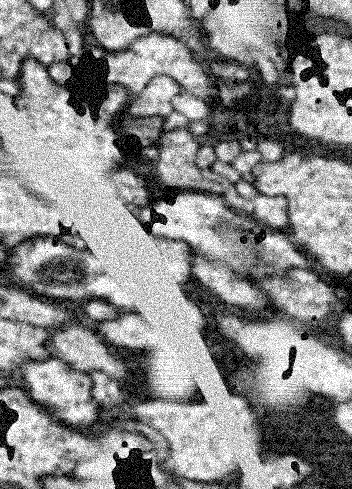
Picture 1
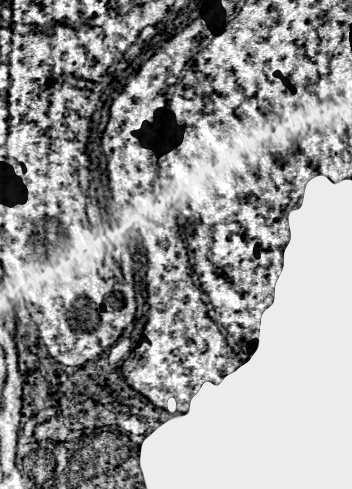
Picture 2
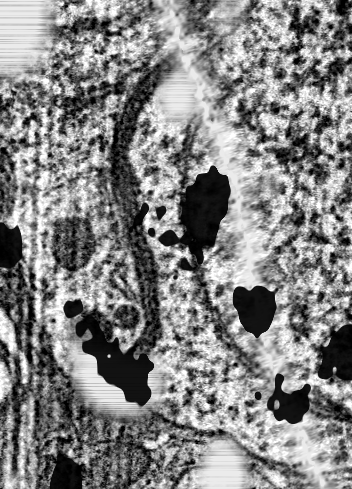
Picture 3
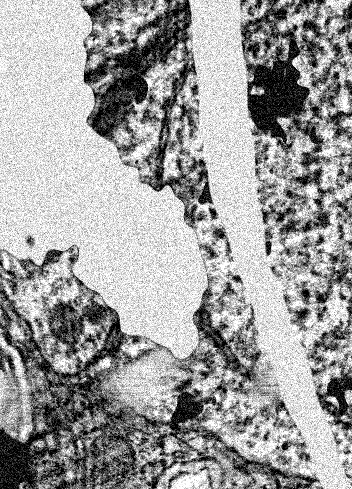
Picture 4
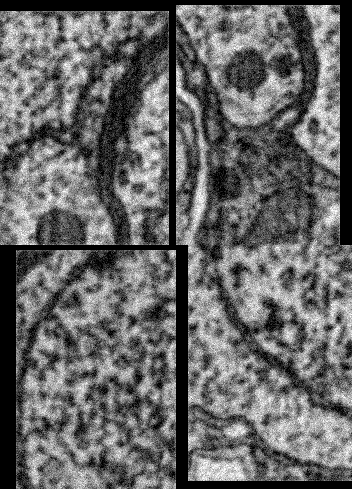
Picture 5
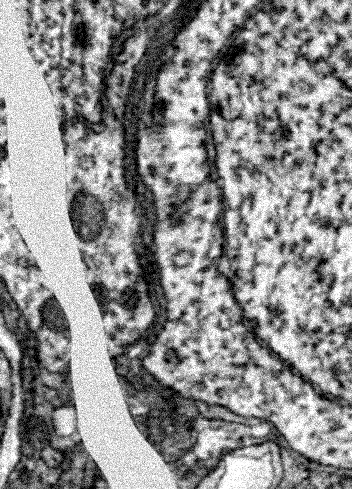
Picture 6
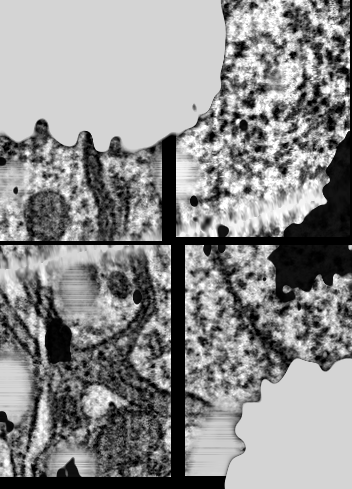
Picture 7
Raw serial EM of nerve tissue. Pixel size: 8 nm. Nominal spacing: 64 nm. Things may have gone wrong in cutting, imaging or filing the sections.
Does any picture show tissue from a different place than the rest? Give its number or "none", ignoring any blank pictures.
1

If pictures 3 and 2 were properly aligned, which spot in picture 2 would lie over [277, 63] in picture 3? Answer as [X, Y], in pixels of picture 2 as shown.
[256, 73]

